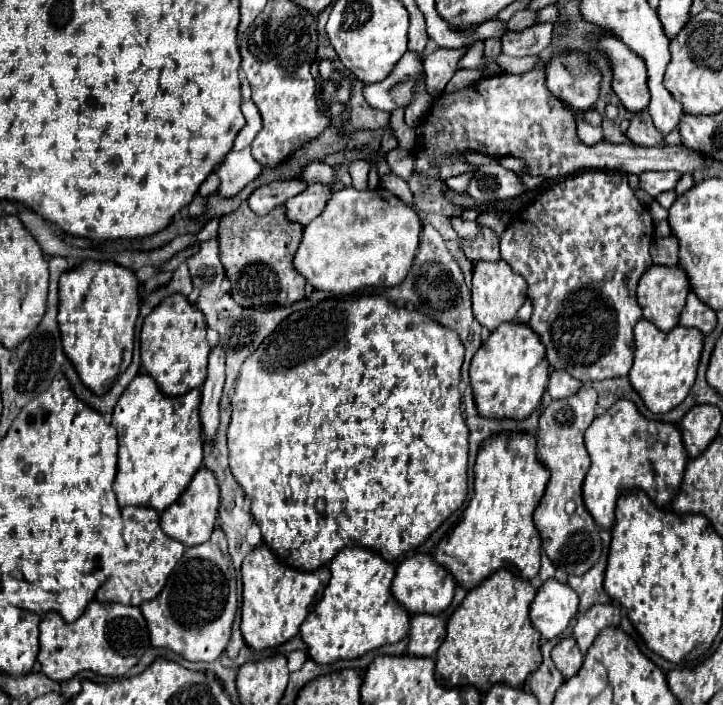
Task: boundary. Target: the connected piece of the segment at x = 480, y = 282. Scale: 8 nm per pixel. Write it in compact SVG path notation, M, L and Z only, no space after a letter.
M474 262L474 278L472 278L472 308L482 326L490 332L496 330L502 322L512 322L516 318L518 308L526 300L528 284L520 274L516 274L508 262Z

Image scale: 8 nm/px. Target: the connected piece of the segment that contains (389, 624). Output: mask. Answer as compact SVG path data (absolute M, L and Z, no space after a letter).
M364 546L344 548L330 562L332 578L322 600L300 626L300 636L308 644L308 656L318 664L330 664L340 658L358 658L368 650L394 644L410 632L410 614L388 594L396 564L380 558Z

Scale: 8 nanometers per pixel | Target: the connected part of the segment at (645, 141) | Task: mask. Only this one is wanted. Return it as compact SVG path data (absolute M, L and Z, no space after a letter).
M642 110L642 112L638 112L632 118L632 124L630 124L626 136L634 144L640 144L640 146L656 146L656 144L662 144L664 142L664 138L660 136L660 132L654 128L648 110Z

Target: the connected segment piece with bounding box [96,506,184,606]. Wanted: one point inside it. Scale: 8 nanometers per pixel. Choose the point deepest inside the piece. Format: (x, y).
(142, 579)

